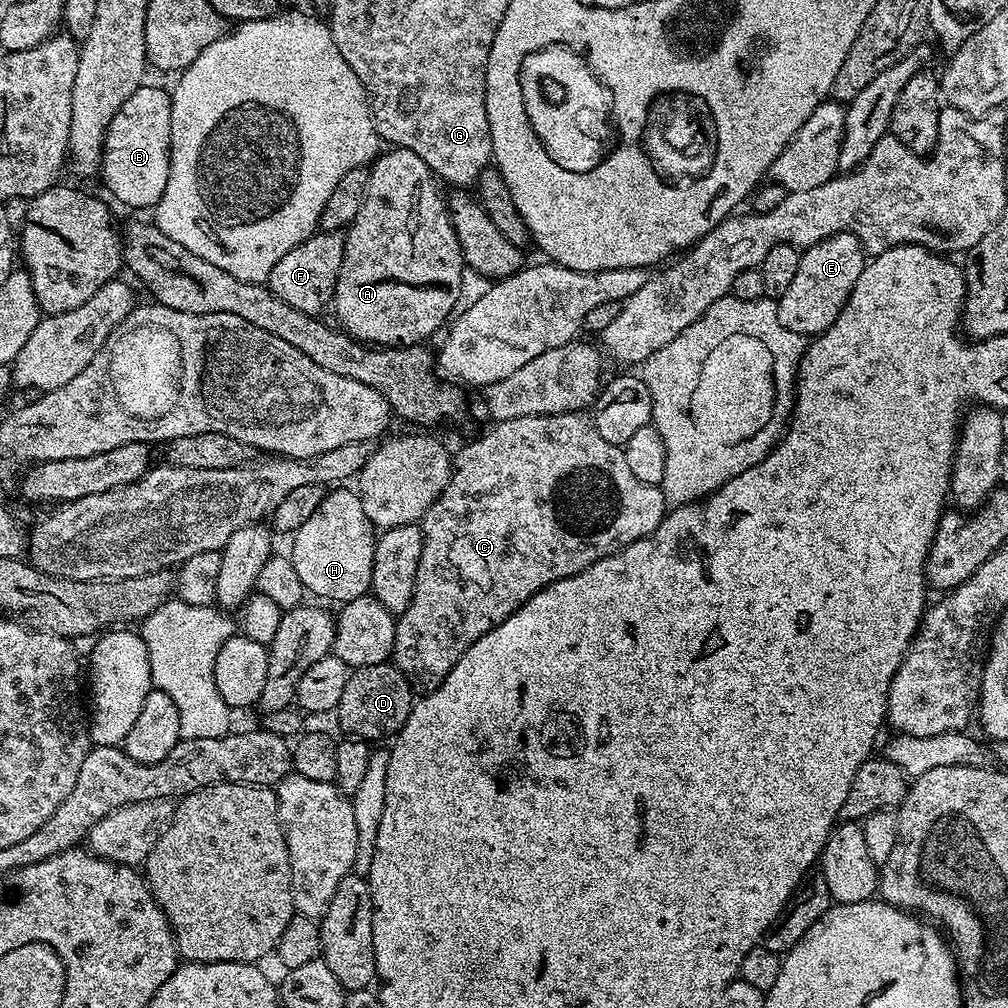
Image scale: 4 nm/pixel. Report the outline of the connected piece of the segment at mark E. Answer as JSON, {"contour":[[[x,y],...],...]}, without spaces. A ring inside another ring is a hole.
{"contour":[[[839,232],[800,253],[798,270],[786,294],[778,298],[776,317],[786,330],[805,338],[815,338],[825,332],[846,306],[866,263],[866,253],[860,240],[849,232]]]}

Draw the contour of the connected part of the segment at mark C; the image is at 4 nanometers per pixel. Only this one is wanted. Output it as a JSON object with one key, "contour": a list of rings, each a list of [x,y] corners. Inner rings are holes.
{"contour":[[[587,411],[510,418],[508,421],[493,423],[491,426],[493,428],[489,432],[482,433],[477,440],[470,441],[460,453],[455,453],[452,461],[452,476],[448,480],[448,485],[444,487],[439,498],[428,507],[428,512],[422,521],[424,545],[422,558],[418,562],[414,594],[408,609],[399,613],[396,622],[396,641],[391,655],[396,668],[402,670],[405,678],[412,683],[413,689],[420,694],[433,692],[446,678],[446,674],[454,670],[458,658],[462,658],[462,654],[466,654],[466,650],[470,650],[470,646],[478,642],[482,634],[494,630],[494,626],[510,618],[510,614],[517,612],[532,596],[538,596],[546,586],[570,578],[586,570],[594,562],[651,536],[652,531],[660,525],[666,514],[664,489],[654,484],[638,482],[637,476],[631,472],[626,462],[623,447],[606,442],[606,438],[598,434],[595,419]]]}

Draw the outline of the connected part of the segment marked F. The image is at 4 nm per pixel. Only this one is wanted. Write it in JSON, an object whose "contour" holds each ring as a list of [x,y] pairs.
{"contour":[[[320,230],[306,238],[306,242],[294,246],[294,250],[278,258],[274,270],[270,270],[268,275],[267,288],[278,298],[282,298],[282,302],[294,306],[294,310],[302,310],[311,316],[323,313],[323,308],[327,304],[329,307],[336,295],[336,279],[344,257],[344,237],[343,231]]]}

